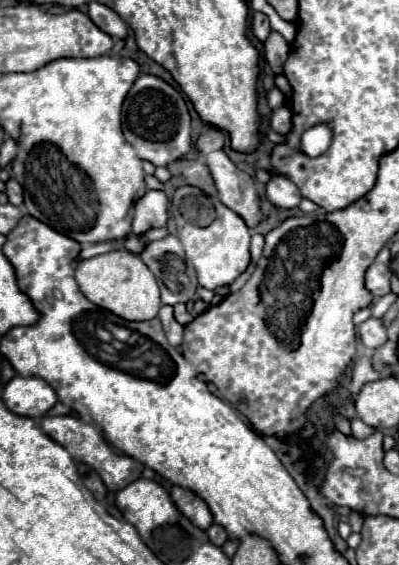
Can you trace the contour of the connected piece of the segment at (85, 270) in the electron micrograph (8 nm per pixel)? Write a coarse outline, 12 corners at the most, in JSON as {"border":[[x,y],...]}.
{"border":[[125,249],[79,261],[87,299],[127,321],[153,319],[159,285]]}

